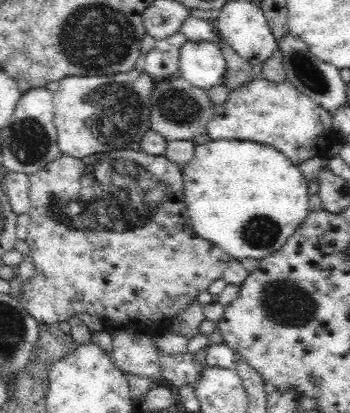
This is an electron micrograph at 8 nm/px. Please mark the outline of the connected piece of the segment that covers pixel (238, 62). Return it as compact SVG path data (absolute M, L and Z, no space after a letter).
M217 16L213 19L207 20L215 30L217 38L220 41L217 43L222 55L225 59L225 73L223 77L223 84L225 84L230 90L237 89L239 85L251 81L253 78L251 76L252 65L244 61L232 48L229 46L227 41L221 40L222 37L218 31Z

